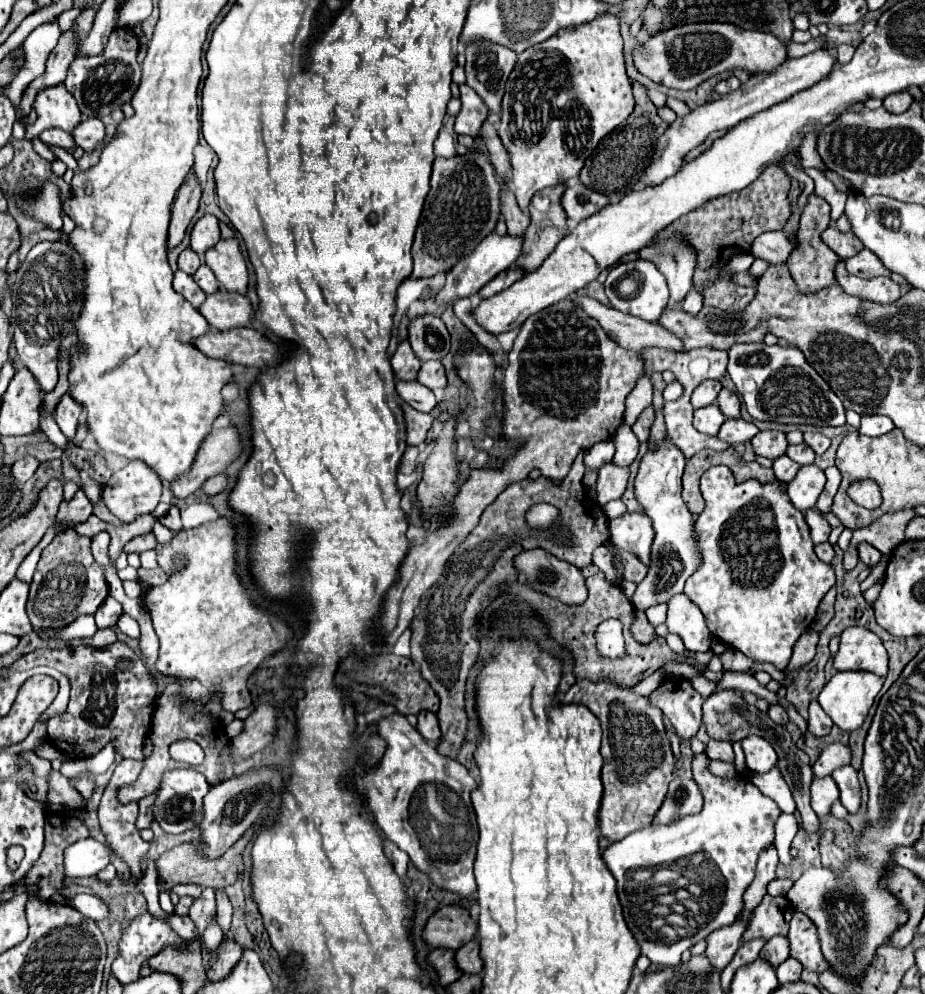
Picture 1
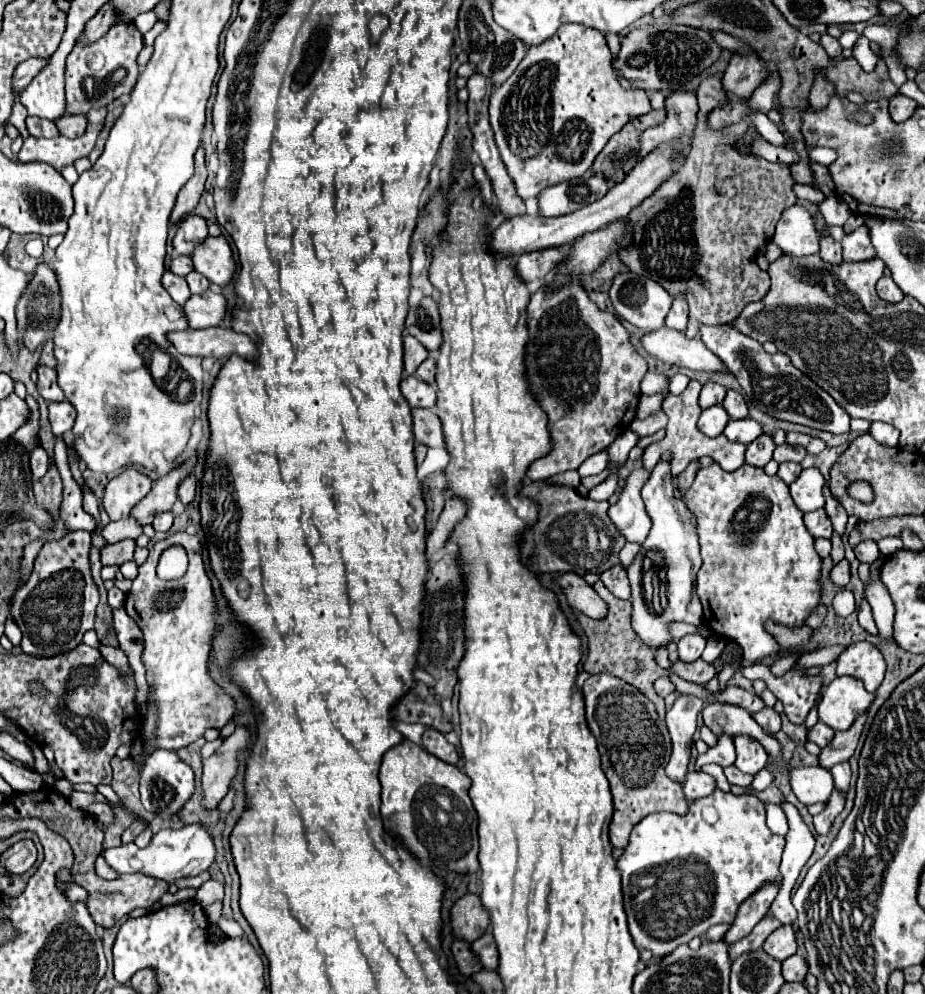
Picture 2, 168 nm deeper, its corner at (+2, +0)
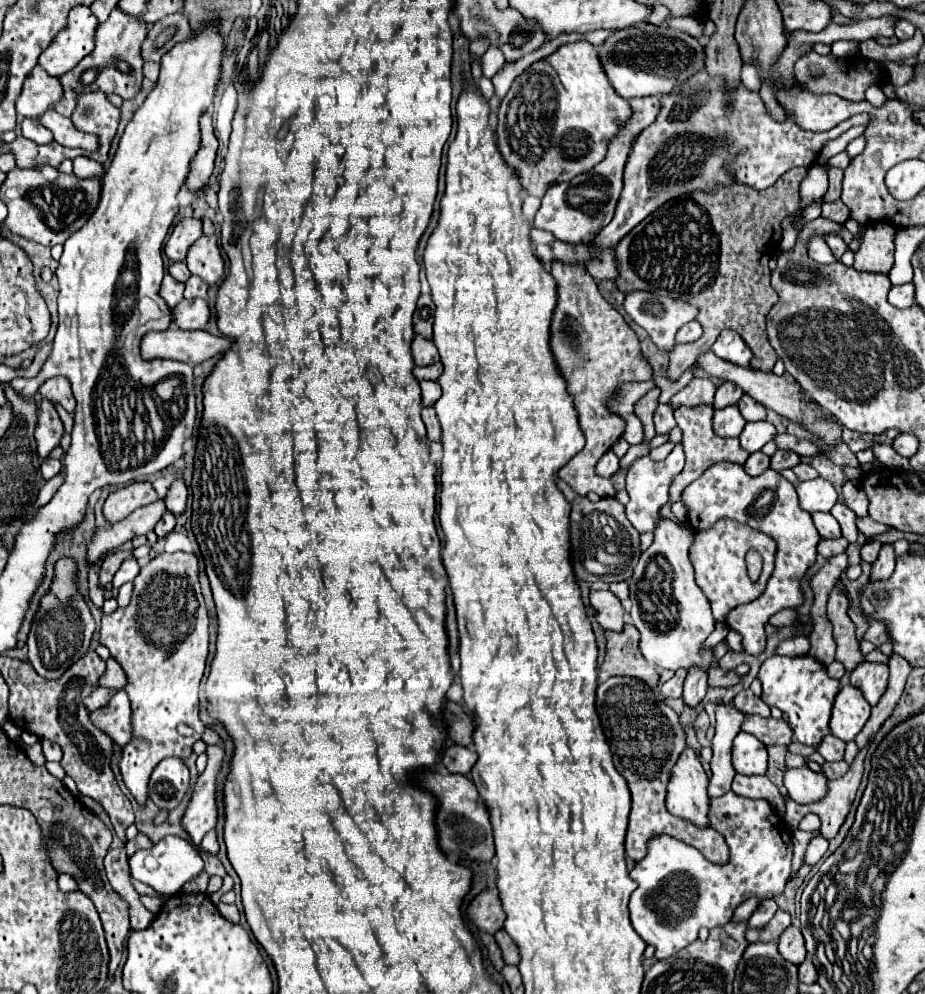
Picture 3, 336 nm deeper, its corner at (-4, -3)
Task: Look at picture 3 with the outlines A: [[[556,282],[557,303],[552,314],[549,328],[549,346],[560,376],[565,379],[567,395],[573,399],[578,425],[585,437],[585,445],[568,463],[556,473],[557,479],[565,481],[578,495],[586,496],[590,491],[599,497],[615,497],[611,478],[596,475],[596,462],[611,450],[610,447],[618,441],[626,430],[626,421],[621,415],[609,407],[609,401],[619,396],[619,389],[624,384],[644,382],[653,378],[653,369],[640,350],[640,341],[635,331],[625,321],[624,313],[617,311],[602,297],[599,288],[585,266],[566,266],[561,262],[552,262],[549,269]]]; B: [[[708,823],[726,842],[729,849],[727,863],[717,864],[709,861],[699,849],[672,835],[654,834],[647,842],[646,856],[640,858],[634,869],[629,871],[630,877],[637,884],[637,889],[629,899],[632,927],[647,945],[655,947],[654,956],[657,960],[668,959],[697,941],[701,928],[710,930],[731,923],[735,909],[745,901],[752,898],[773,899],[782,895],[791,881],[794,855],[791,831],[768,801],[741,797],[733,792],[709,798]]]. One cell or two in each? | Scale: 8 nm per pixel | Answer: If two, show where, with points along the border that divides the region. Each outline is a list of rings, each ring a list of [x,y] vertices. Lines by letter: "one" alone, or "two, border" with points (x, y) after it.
A: one
B: one

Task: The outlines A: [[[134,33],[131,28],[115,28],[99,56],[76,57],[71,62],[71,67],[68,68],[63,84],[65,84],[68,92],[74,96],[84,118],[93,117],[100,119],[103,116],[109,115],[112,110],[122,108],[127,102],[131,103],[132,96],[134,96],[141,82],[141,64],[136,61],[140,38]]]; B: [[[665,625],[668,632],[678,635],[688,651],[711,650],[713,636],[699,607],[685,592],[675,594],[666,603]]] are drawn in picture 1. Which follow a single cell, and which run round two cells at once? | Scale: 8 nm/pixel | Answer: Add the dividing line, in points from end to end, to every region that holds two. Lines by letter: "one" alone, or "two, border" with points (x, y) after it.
A: one
B: one

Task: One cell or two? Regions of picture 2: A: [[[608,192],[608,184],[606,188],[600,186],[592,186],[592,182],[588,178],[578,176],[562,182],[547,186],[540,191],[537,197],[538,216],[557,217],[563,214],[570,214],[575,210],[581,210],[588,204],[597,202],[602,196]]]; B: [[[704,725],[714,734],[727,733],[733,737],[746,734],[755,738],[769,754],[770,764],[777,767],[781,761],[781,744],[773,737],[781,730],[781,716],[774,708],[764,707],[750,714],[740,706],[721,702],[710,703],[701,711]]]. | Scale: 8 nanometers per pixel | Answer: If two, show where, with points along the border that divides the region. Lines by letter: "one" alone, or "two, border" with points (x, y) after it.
A: one
B: two, border (751, 714), (751, 717), (766, 732), (772, 735)

